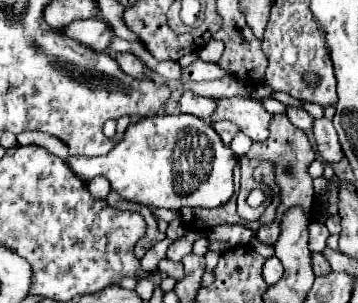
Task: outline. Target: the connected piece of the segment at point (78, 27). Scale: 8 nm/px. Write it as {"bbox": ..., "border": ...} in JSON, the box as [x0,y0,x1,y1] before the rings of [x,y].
{"bbox":[62,17,114,53],"border":[[[100,17],[74,21],[70,27],[64,27],[62,33],[66,33],[68,37],[72,37],[76,41],[82,41],[84,45],[88,45],[88,47],[92,47],[94,51],[100,51],[100,53],[108,51],[110,41],[114,37],[112,27],[106,21],[102,21]]]}

